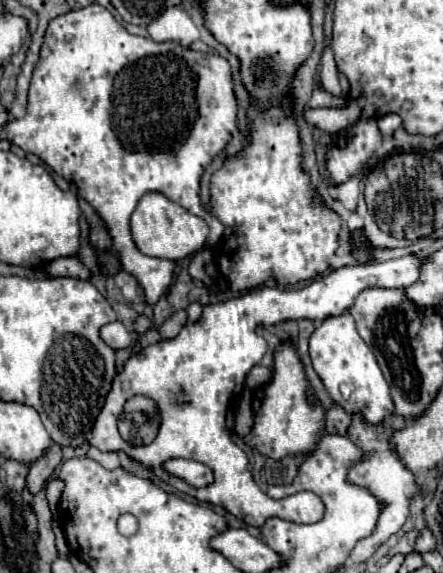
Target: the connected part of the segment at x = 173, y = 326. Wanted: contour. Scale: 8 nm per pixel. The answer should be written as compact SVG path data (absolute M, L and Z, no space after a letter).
M174 311L160 327L160 333L164 339L174 339L180 329L186 325L186 311Z

